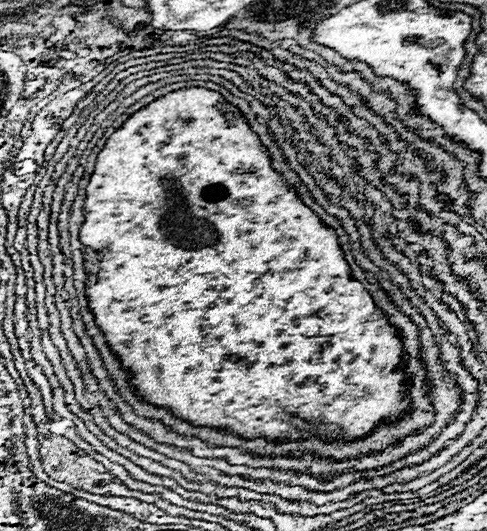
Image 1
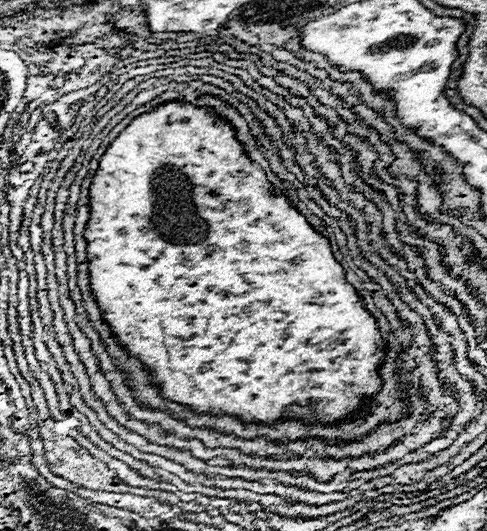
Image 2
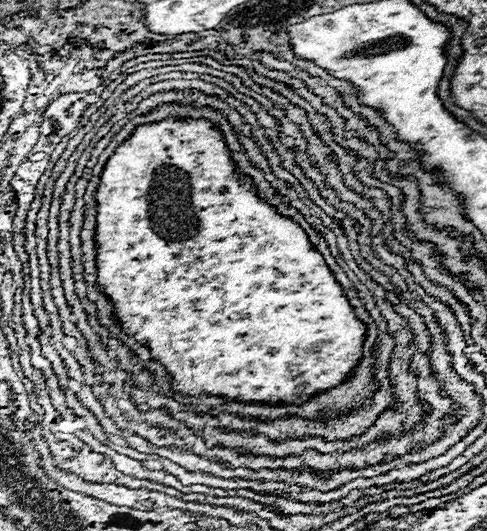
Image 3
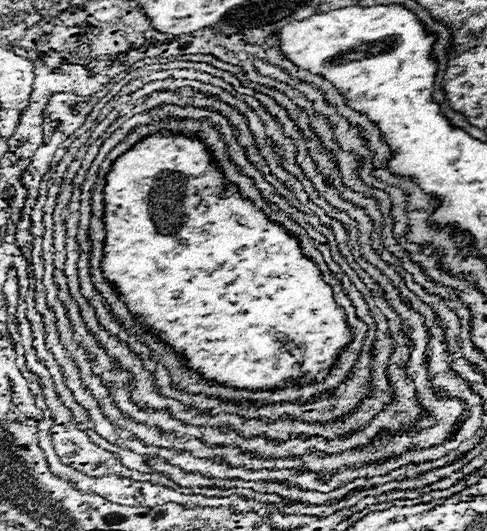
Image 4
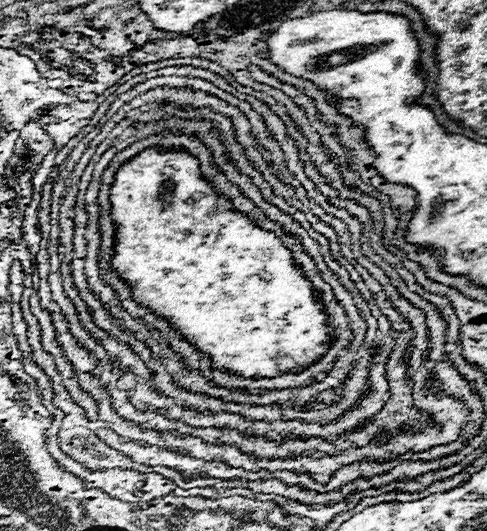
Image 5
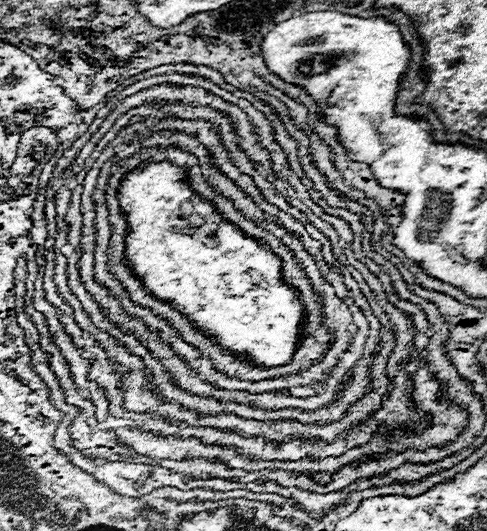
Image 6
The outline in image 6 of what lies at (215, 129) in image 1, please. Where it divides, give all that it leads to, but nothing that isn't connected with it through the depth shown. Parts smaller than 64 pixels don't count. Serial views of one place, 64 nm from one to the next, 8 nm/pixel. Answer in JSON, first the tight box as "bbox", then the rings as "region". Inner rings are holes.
{"bbox":[118,162,304,366],"region":[[[152,162],[130,172],[122,180],[118,200],[122,212],[128,216],[130,228],[126,238],[128,266],[156,298],[170,300],[198,328],[210,336],[216,336],[224,348],[236,352],[238,356],[248,356],[256,364],[264,366],[290,362],[296,350],[294,342],[300,332],[298,324],[304,316],[298,292],[280,280],[278,258],[262,246],[260,240],[246,238],[238,228],[224,222],[212,204],[192,194],[184,178],[184,172],[174,168],[170,162]]]}

